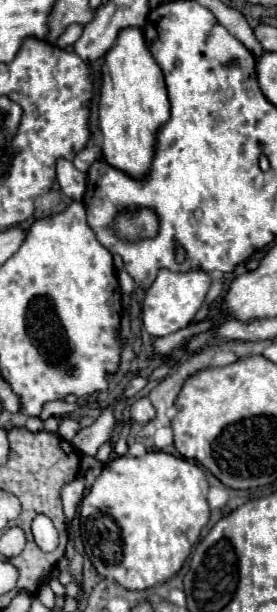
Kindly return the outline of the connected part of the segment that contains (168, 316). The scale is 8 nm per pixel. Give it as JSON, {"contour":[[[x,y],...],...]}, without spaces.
{"contour":[[[160,270],[154,284],[146,290],[144,306],[142,306],[142,322],[150,336],[166,336],[172,334],[184,326],[190,324],[190,320],[196,316],[200,306],[204,304],[204,298],[210,290],[212,278],[204,270],[188,270],[188,272],[168,272]]]}

